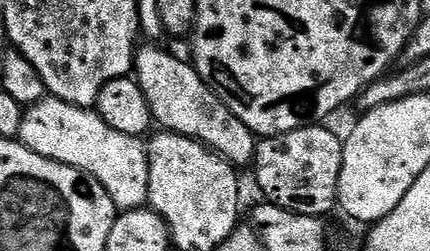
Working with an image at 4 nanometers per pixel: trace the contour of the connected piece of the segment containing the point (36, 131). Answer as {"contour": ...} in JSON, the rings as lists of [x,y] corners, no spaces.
{"contour":[[[48,94],[41,102],[30,105],[24,111],[17,139],[29,150],[41,154],[41,158],[73,166],[97,178],[97,182],[105,186],[109,198],[113,198],[116,209],[131,212],[147,204],[149,160],[146,143],[138,136],[117,134],[117,130],[103,121],[98,112],[75,108],[61,98]]]}

